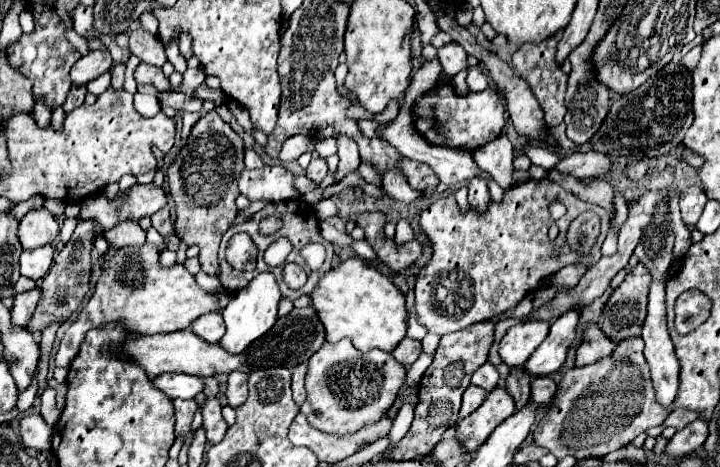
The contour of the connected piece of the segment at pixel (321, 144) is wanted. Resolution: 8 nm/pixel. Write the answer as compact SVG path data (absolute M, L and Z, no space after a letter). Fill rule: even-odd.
M334 138L318 140L315 144L315 151L324 158L336 154L336 140Z

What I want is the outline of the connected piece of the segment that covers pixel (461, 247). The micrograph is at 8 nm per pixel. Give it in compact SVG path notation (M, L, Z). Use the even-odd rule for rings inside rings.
M531 179L525 185L505 191L501 203L491 201L485 213L475 213L471 209L461 213L455 201L433 201L433 205L421 215L421 229L433 245L433 257L417 275L415 283L417 323L429 333L443 337L515 307L523 297L535 291L541 279L557 273L565 265L579 261L591 267L597 263L601 259L601 243L609 229L609 215L605 209L581 201L571 191L565 191L549 179ZM553 201L565 203L565 221L553 221L547 213L547 207ZM585 211L599 215L601 233L589 253L579 253L571 249L565 235L569 223ZM551 223L559 227L557 245L547 237ZM555 249L559 249L559 255L553 255Z

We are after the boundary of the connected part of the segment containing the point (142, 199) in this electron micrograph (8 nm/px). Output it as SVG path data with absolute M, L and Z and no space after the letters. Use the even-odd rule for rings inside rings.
M155 183L149 185L135 185L127 191L121 191L115 201L109 201L103 195L97 195L95 199L87 199L80 209L82 219L94 219L99 221L105 229L115 227L123 219L139 221L145 215L157 213L161 207L167 205L167 197L161 187Z

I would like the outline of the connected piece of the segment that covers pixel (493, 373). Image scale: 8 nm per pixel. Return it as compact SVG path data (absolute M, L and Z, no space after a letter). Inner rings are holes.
M491 363L481 365L481 367L479 367L479 369L473 373L473 385L483 387L485 391L495 389L497 381L499 381L499 373L497 373L497 369L495 369Z

